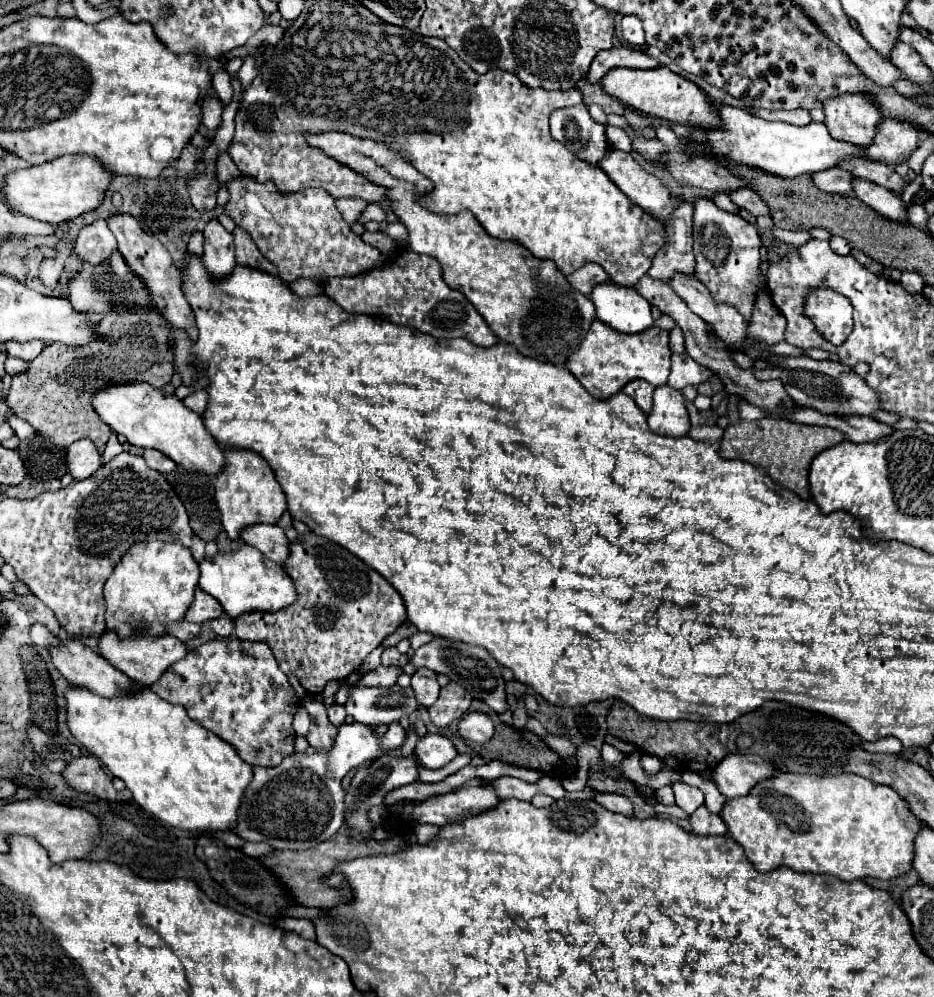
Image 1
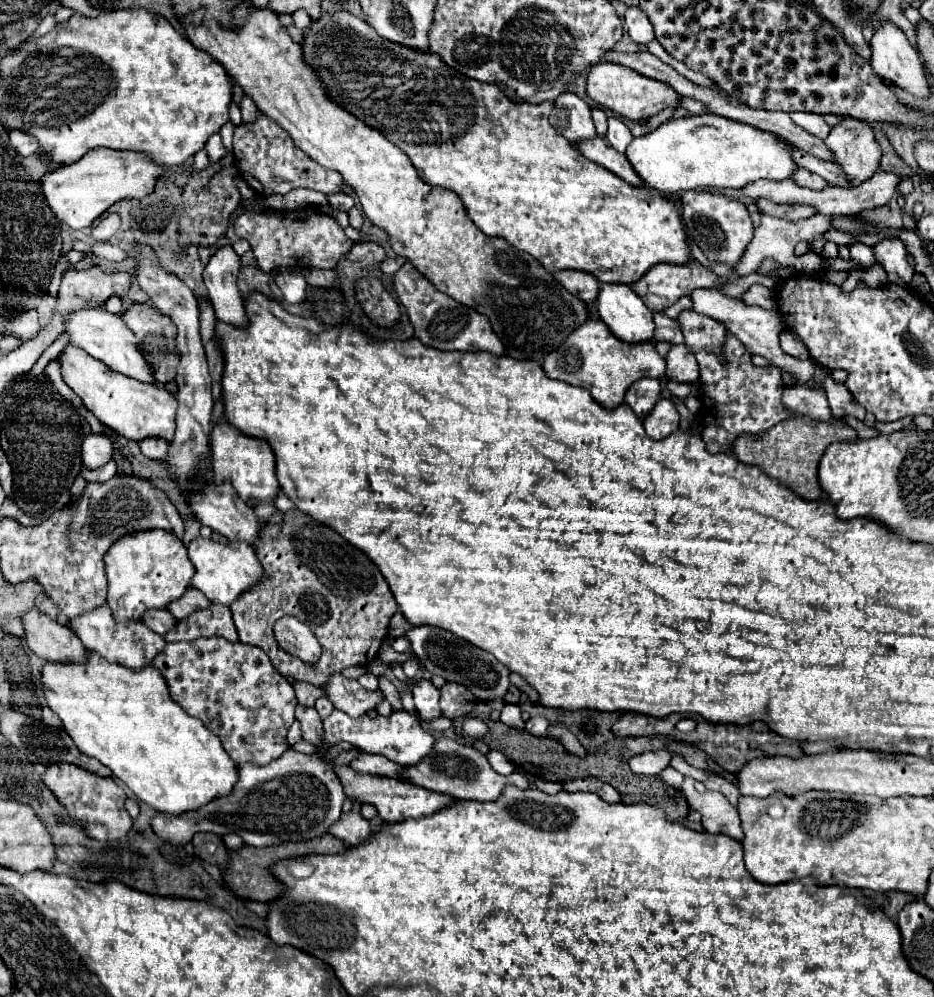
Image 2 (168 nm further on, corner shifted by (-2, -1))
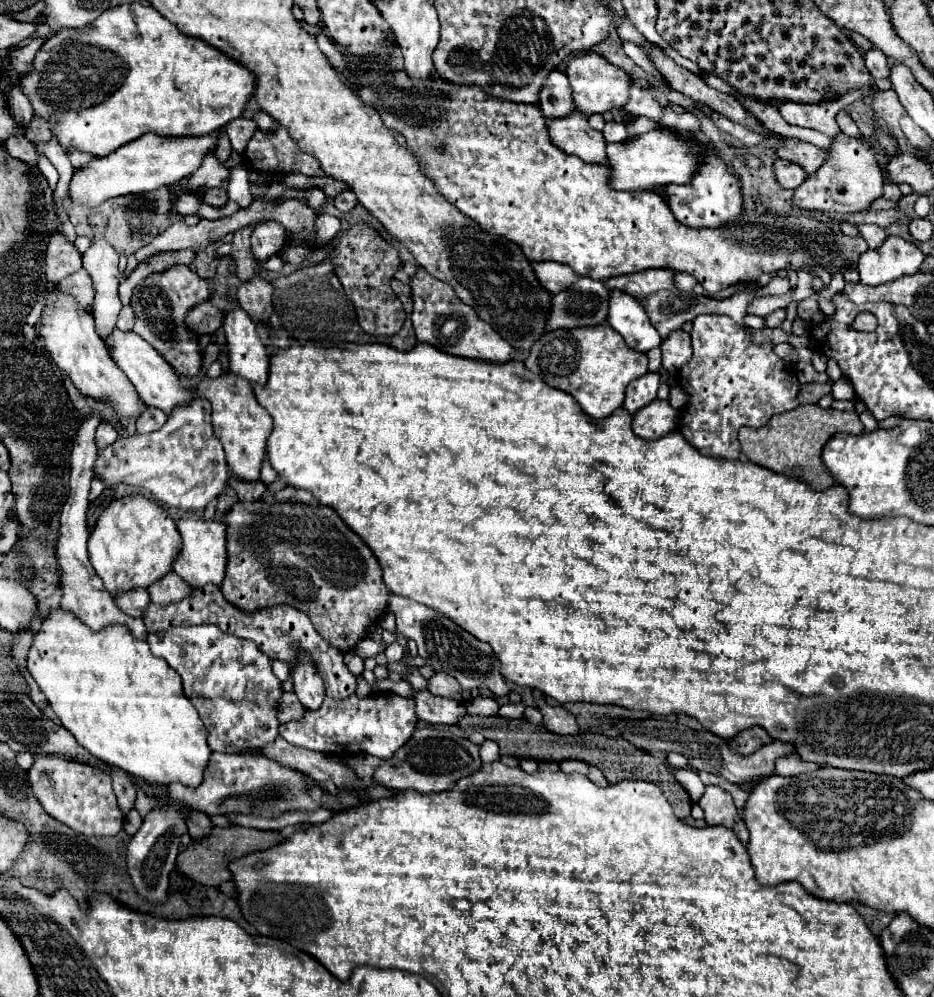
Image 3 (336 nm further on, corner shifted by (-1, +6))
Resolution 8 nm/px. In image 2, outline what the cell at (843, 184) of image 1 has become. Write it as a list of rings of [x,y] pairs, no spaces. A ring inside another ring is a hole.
[[[806,169],[794,171],[792,179],[794,179],[794,183],[798,183],[800,187],[808,187],[808,189],[816,189],[816,191],[822,191],[822,189],[828,187],[828,181],[824,181],[820,175],[810,173],[810,171],[806,171]]]

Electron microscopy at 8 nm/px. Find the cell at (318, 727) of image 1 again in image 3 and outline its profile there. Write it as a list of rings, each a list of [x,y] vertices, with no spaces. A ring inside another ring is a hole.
[[[293,692],[283,694],[281,698],[281,722],[289,722],[289,720],[301,720],[305,716],[305,706],[299,704],[297,696]]]

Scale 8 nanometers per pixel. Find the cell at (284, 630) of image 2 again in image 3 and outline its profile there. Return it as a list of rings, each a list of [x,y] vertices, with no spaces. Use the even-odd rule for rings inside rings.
[[[207,584],[205,588],[195,588],[193,596],[189,600],[181,600],[181,604],[169,604],[169,608],[161,608],[157,604],[151,604],[149,610],[145,610],[143,622],[149,632],[163,632],[173,626],[195,626],[195,624],[215,624],[223,632],[239,636],[239,638],[249,638],[253,640],[263,654],[267,654],[273,660],[281,660],[287,664],[297,664],[299,656],[305,654],[311,658],[311,664],[315,672],[323,678],[325,682],[325,692],[333,700],[345,700],[345,692],[355,692],[357,688],[357,676],[351,680],[345,680],[349,670],[343,662],[343,654],[337,652],[327,640],[323,640],[317,630],[313,628],[309,616],[305,612],[293,608],[293,606],[269,606],[261,612],[255,612],[253,616],[245,616],[243,612],[237,612],[233,604],[229,604],[223,596],[221,590],[215,584]]]

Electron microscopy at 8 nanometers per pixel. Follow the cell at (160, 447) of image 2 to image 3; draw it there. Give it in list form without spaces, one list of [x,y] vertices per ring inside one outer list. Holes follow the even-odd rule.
[[[149,408],[137,418],[137,434],[149,434],[161,428],[167,420],[167,414],[159,408]]]

